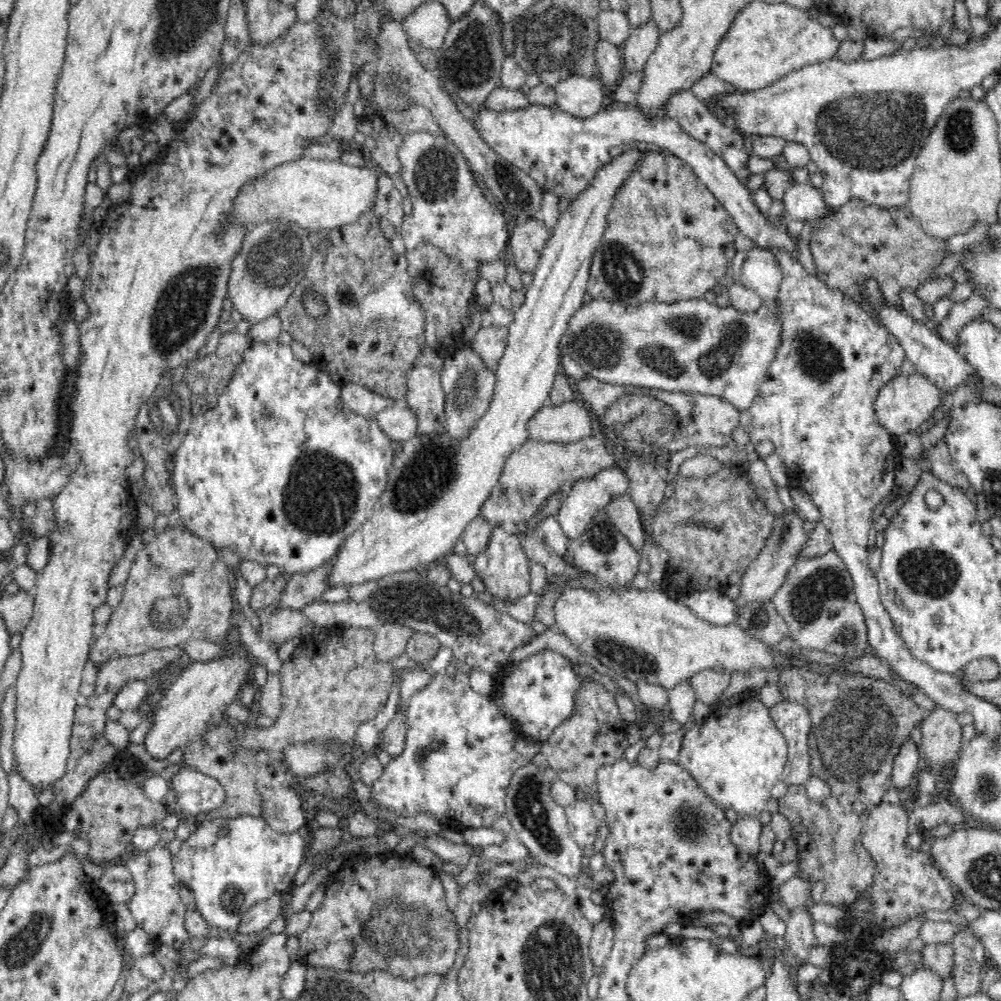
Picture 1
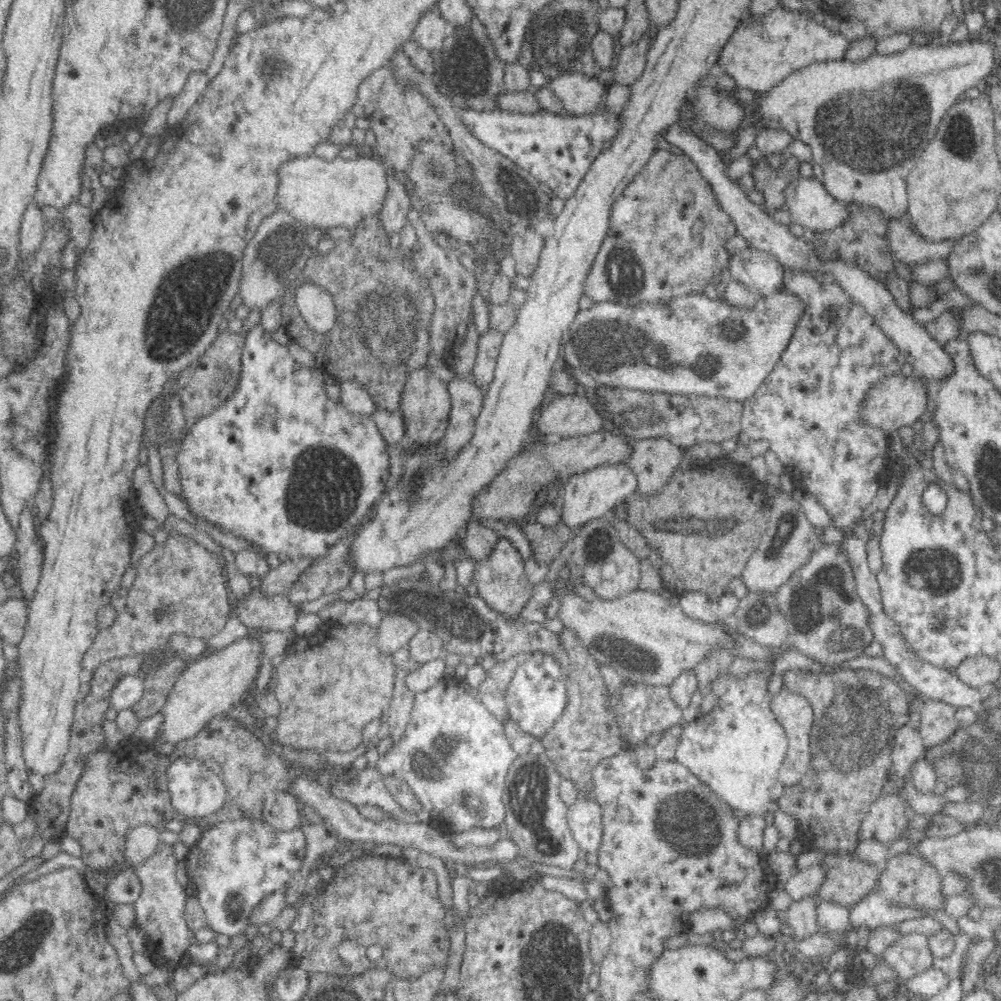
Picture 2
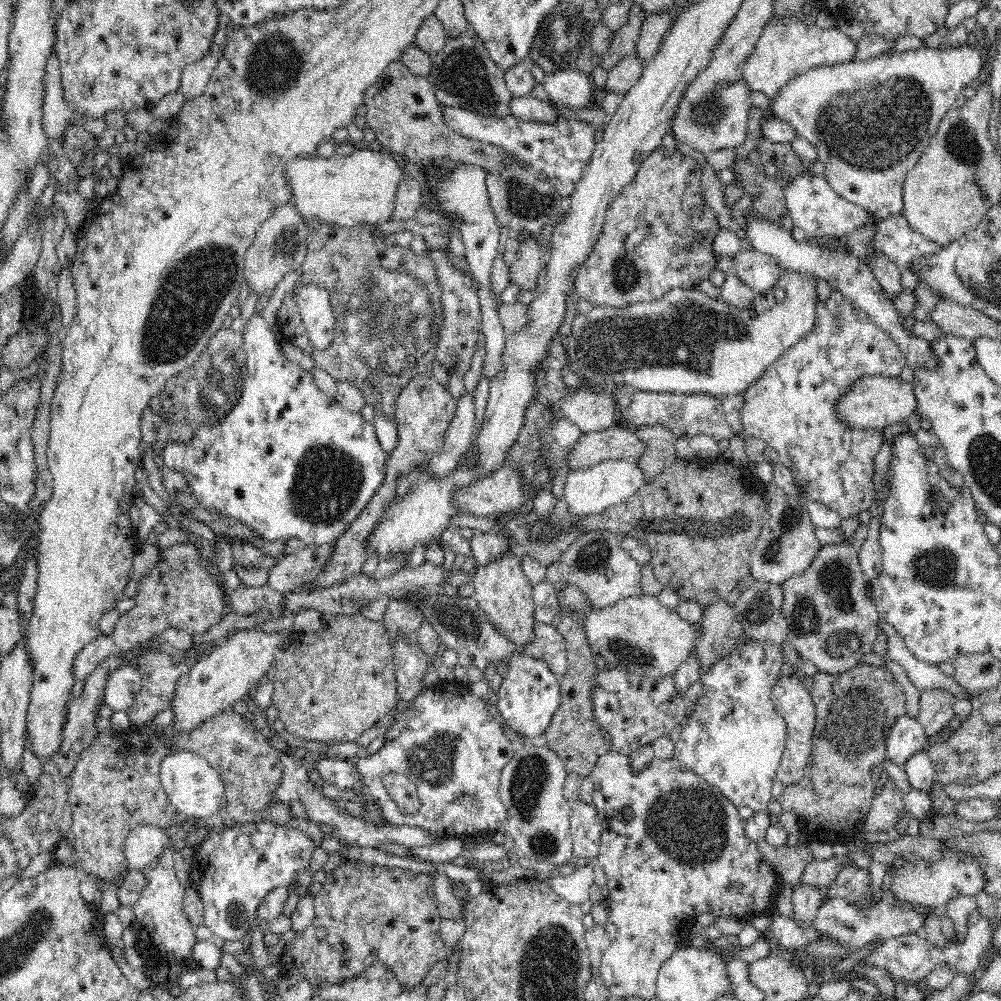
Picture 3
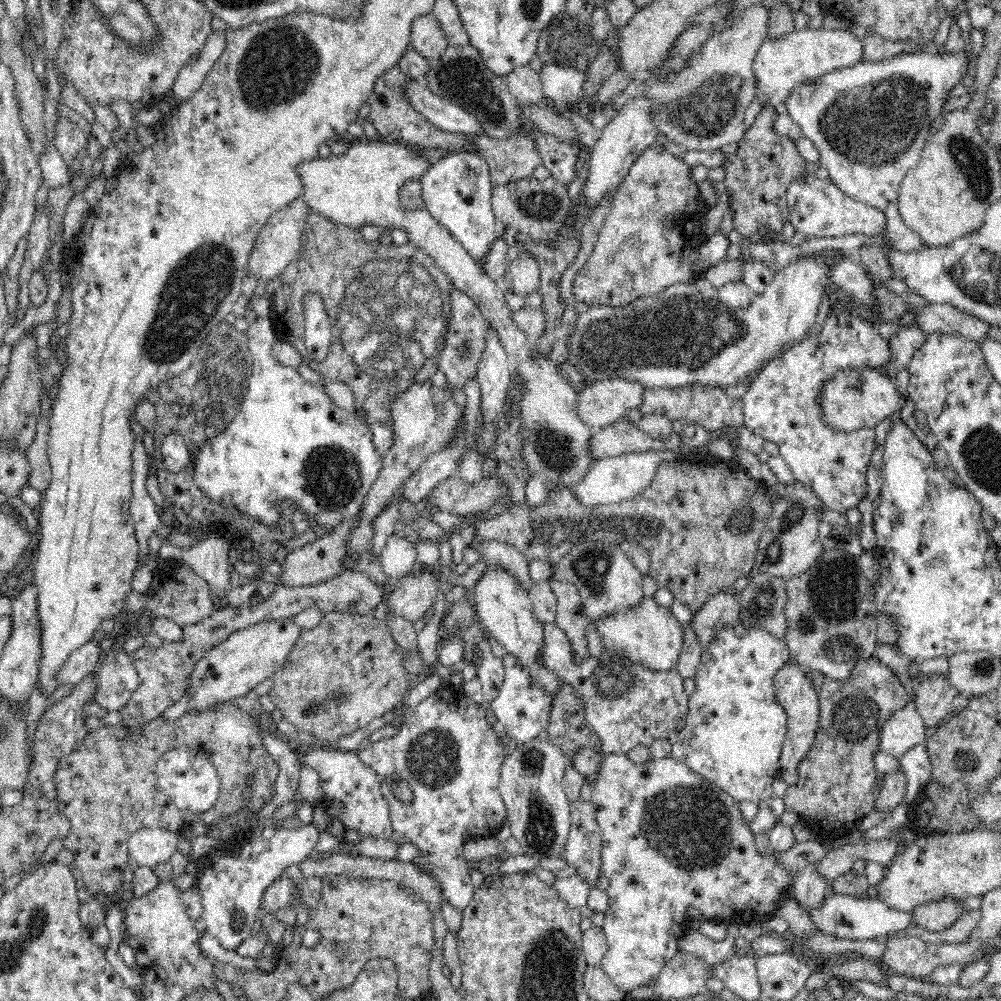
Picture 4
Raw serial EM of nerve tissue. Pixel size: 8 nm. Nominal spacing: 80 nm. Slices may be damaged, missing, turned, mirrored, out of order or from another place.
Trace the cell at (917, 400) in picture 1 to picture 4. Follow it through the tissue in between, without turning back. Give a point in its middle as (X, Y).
(856, 398)

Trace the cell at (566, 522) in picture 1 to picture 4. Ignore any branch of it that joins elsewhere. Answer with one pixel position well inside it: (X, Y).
(614, 479)

